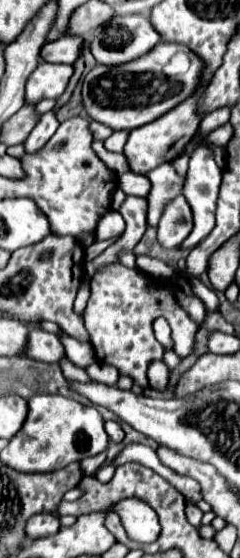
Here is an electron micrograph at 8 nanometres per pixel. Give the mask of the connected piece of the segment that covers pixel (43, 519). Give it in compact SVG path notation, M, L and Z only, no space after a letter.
M37 514L31 518L31 522L27 520L25 534L29 540L35 540L35 538L51 536L53 532L57 532L57 528L59 528L59 518L49 516L49 514Z

